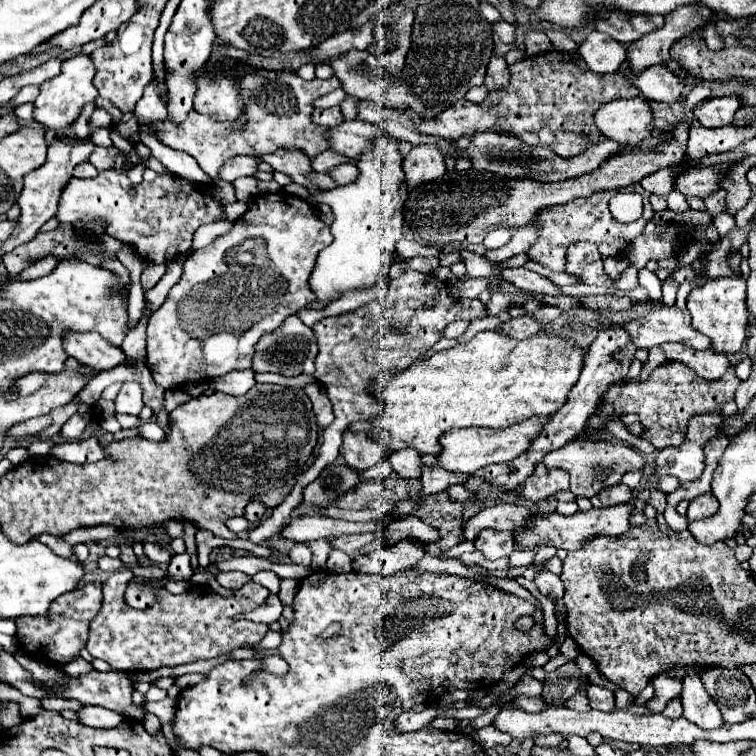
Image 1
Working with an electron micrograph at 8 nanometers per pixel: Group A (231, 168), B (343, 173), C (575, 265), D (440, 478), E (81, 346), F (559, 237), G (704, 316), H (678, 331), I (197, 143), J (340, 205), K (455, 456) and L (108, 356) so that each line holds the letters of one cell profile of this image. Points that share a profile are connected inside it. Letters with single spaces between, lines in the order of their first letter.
A
B
C
D
E L
F
G
H
I
J
K

